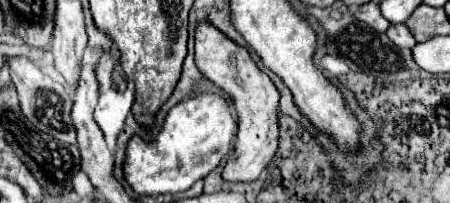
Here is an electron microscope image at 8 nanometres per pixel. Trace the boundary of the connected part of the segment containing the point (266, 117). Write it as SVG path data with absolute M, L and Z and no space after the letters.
M201 21L195 33L195 63L199 71L215 85L223 87L223 91L233 99L237 117L239 117L239 131L235 137L235 149L231 159L223 169L223 179L227 181L253 181L261 175L261 171L269 165L277 151L277 107L279 107L279 93L271 79L251 61L251 55L245 47L235 45L227 39L221 31L211 27L209 23Z

